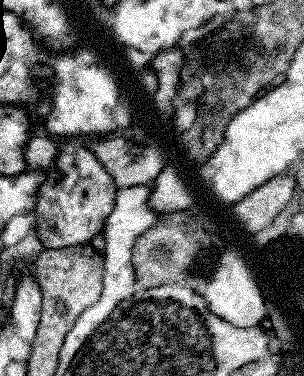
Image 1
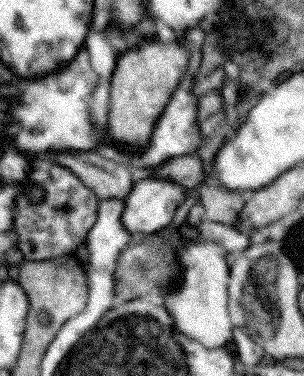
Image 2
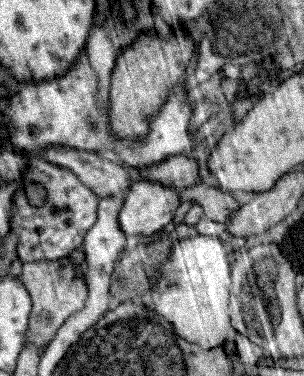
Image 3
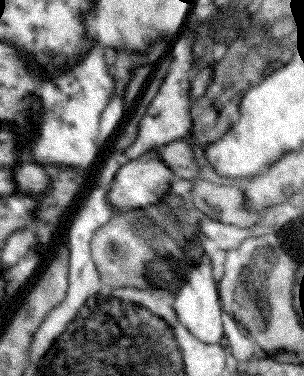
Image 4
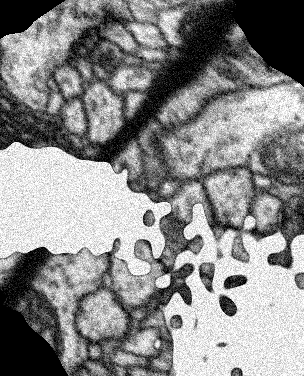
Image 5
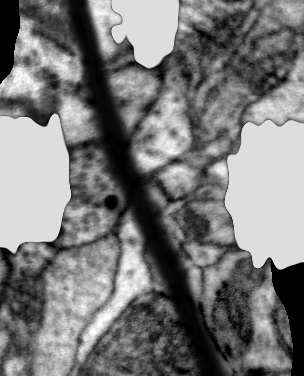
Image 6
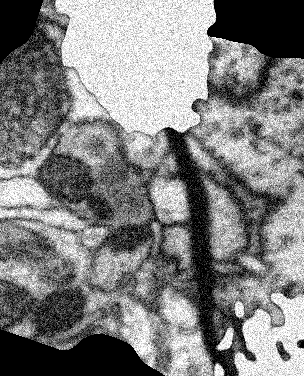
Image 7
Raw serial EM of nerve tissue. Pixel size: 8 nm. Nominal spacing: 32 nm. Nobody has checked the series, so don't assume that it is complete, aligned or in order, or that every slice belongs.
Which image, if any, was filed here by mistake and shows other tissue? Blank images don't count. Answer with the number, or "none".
5

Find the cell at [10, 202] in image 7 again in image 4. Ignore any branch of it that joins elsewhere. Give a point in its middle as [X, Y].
[197, 307]

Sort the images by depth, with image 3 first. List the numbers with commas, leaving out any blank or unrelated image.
3, 2, 1, 4, 6, 7

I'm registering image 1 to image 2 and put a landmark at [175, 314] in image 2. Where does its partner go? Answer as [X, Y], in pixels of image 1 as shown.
[200, 297]

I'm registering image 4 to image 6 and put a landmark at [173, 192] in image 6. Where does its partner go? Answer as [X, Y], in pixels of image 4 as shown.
[184, 169]

